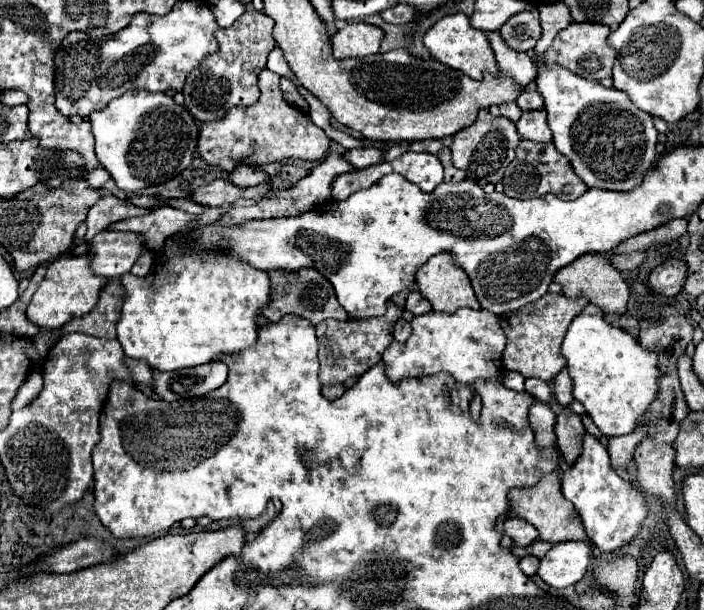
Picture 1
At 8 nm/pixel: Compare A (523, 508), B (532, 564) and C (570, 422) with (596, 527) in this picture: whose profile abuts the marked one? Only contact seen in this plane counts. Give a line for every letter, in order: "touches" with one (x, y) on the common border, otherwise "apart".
A: touches (573, 506)
B: apart
C: touches (580, 451)

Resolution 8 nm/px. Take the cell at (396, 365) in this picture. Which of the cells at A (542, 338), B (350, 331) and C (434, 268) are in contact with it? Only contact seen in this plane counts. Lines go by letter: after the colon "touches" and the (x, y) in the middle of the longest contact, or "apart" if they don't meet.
A: touches (505, 341)
B: touches (384, 350)
C: touches (456, 310)

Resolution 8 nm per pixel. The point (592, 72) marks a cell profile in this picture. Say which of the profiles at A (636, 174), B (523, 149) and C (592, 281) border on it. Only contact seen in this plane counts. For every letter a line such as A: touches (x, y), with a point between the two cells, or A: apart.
A: touches (570, 71)
B: apart
C: apart

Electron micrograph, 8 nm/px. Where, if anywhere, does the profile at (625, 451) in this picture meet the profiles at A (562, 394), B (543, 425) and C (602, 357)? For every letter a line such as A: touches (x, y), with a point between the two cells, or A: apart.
A: apart
B: apart
C: touches (624, 434)

